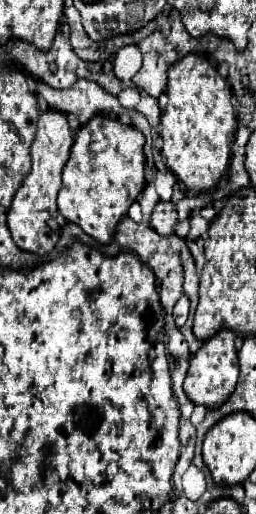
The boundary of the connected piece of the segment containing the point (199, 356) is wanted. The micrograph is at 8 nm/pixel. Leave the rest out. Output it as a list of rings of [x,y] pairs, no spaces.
[[[219,331],[217,335],[213,335],[213,339],[205,341],[195,355],[191,355],[189,375],[183,383],[183,391],[193,403],[203,405],[207,409],[219,409],[235,391],[237,379],[239,379],[239,363],[237,363],[235,335],[231,331]]]

